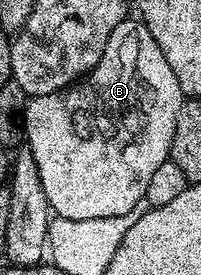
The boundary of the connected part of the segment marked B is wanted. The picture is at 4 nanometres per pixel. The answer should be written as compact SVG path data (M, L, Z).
M141 19L122 21L120 27L116 27L116 31L112 31L112 35L108 35L108 47L104 47L104 55L100 59L100 63L96 63L94 70L77 83L67 85L58 93L29 98L22 114L24 141L25 144L30 144L27 145L28 151L36 159L36 167L40 171L40 183L44 187L44 195L48 199L51 210L59 217L77 221L80 219L108 219L134 213L139 208L137 205L143 204L152 174L158 170L160 163L170 160L172 135L176 131L176 119L180 115L183 100L182 88L172 67L168 67L168 59L164 59L164 51L160 51L156 39L152 39L152 31L148 31L148 27Z

